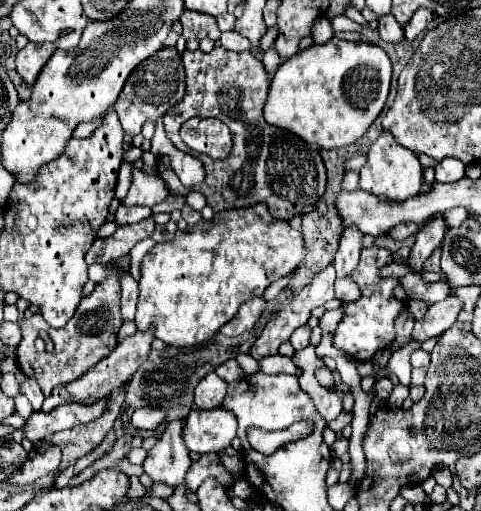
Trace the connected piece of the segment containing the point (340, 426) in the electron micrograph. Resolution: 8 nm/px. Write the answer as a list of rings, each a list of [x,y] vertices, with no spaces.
[[[341,411],[341,415],[339,415],[335,421],[331,421],[329,427],[331,427],[335,433],[339,433],[339,431],[343,431],[347,425],[351,425],[351,421],[353,421],[353,413]]]

